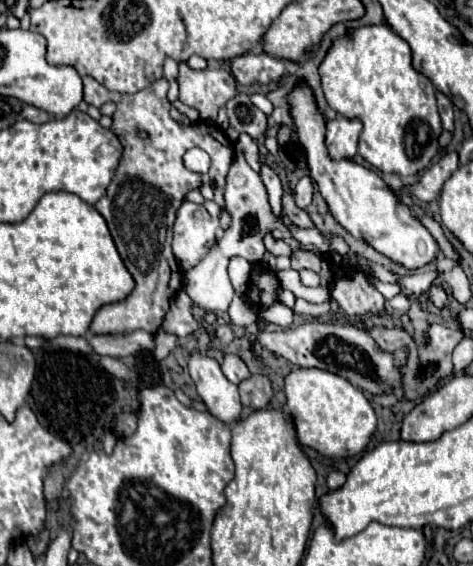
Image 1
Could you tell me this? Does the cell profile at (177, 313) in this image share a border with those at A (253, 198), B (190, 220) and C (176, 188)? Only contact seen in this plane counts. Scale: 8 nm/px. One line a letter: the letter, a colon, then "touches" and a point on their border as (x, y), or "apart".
A: touches (188, 296)
B: apart
C: touches (169, 306)

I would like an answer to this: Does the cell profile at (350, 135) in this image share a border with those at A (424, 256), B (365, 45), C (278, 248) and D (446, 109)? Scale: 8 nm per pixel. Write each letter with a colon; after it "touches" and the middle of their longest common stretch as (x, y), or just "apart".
A: touches (327, 149)
B: touches (361, 128)
C: apart
D: apart

